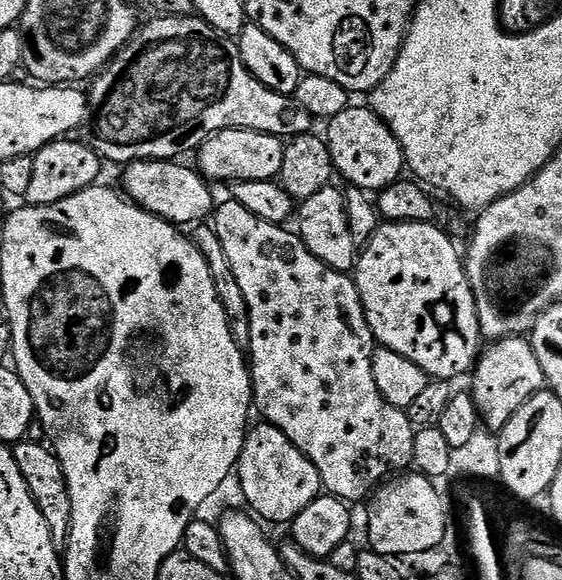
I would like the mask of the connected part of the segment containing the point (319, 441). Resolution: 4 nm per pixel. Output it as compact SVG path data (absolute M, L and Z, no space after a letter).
M236 201L228 202L216 204L211 216L211 226L223 245L223 253L227 253L231 273L235 277L235 281L239 281L239 289L243 289L243 297L247 297L247 309L251 317L247 355L251 360L253 402L256 410L261 410L260 418L264 422L275 425L280 431L287 433L289 440L317 466L322 488L328 494L344 500L349 505L355 505L360 499L368 500L377 491L379 485L384 484L394 473L404 472L412 464L415 428L409 420L408 414L402 408L386 401L383 393L379 393L379 389L375 385L375 373L371 373L375 340L365 316L363 301L359 297L357 284L346 272L336 271L327 265L323 265L323 261L319 261L319 257L315 257L315 253L311 253L307 249L307 245L301 240L300 235L284 226L268 223L259 217L255 217L255 213L251 213L251 209L243 209L243 205L239 205Z

